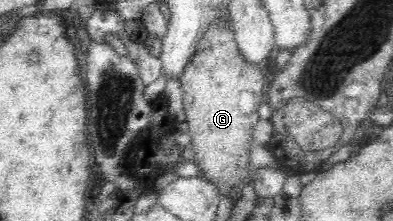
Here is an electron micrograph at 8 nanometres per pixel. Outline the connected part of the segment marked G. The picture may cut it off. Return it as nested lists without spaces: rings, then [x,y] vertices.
[[[223,16],[210,22],[198,39],[197,50],[180,74],[181,93],[183,93],[186,122],[191,137],[191,150],[195,153],[194,163],[199,167],[203,178],[215,183],[221,196],[230,191],[235,183],[240,183],[245,171],[249,170],[253,126],[260,119],[257,109],[262,103],[262,93],[266,89],[265,65],[251,63],[239,51],[232,26]]]

